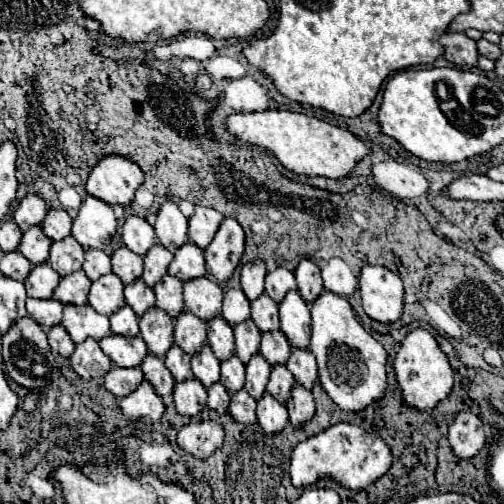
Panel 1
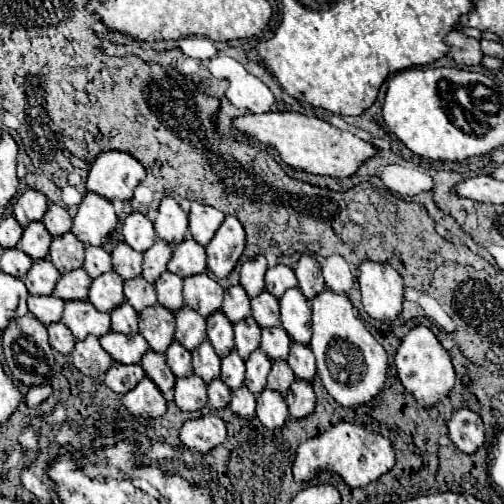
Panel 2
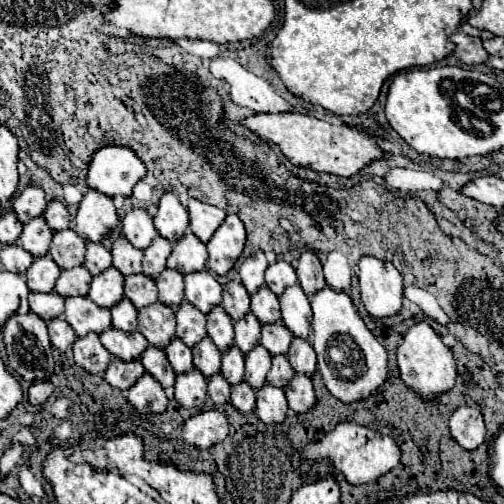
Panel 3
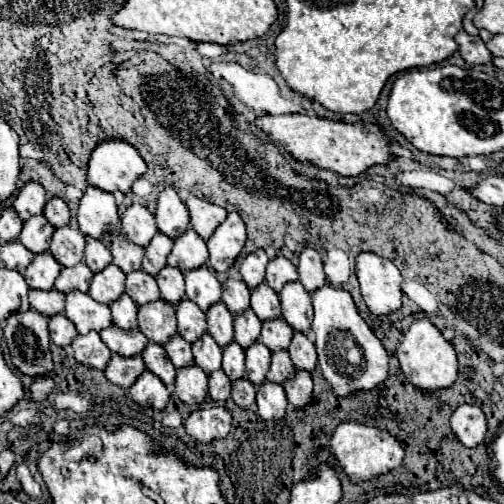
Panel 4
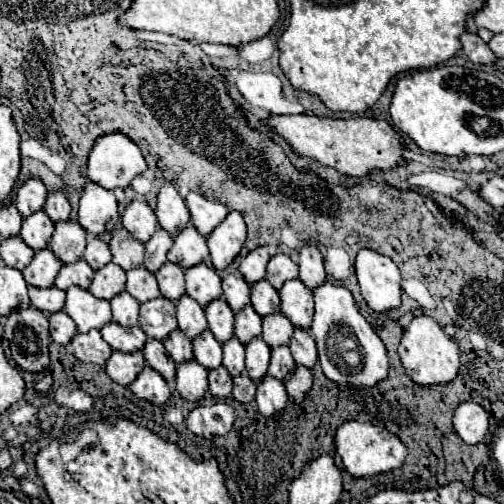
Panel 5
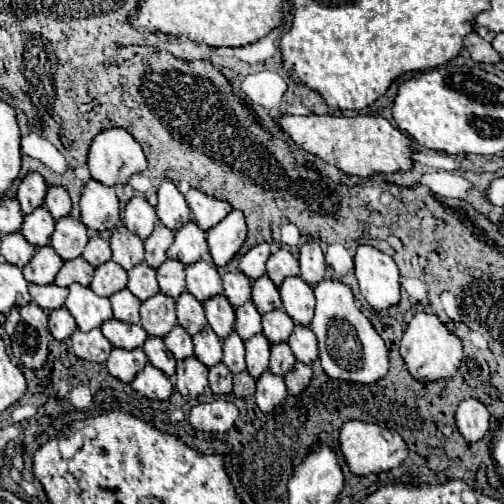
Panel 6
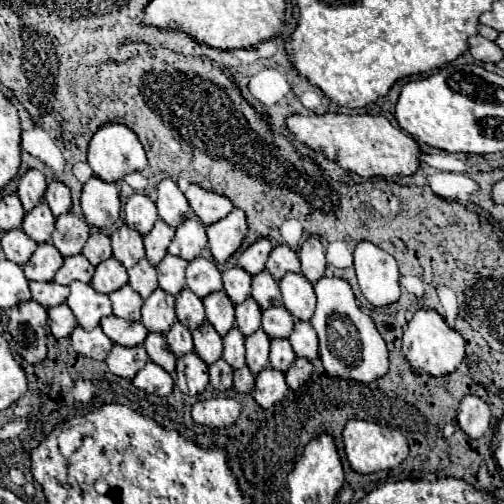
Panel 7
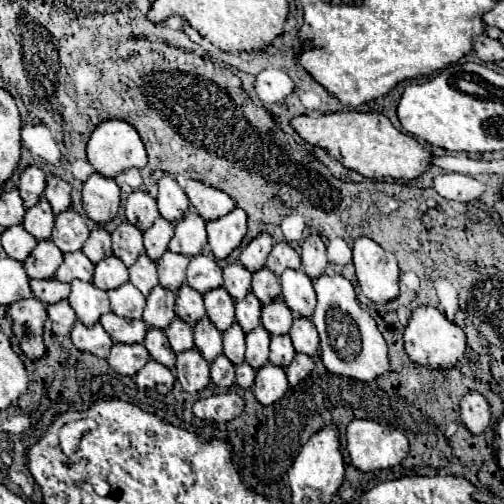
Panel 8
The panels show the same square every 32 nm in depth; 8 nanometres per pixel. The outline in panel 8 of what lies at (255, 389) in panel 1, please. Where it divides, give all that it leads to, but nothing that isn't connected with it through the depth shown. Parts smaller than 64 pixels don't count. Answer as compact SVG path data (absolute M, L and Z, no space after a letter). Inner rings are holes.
M258 326L246 336L246 362L252 364L254 370L268 364L268 344L270 334L262 326Z

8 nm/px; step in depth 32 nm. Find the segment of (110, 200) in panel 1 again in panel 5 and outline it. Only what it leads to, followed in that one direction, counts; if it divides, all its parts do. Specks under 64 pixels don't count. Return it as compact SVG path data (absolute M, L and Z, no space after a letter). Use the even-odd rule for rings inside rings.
M120 132L96 140L88 158L88 180L102 188L128 188L130 182L146 172L140 148Z

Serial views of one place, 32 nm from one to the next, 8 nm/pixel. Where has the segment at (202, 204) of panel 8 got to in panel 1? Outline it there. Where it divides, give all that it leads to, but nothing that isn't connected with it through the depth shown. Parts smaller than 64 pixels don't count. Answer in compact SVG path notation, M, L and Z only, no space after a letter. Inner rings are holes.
M196 206L196 214L188 222L188 240L204 250L212 242L222 220L224 216L214 208Z

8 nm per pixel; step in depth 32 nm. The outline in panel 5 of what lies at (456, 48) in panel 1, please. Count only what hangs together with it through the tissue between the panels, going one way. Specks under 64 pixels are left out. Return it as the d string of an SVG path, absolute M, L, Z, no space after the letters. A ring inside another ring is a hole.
M464 32L460 36L460 44L462 44L462 50L466 54L466 60L470 60L474 64L492 64L492 62L496 62L494 52L488 48L488 44L480 36Z

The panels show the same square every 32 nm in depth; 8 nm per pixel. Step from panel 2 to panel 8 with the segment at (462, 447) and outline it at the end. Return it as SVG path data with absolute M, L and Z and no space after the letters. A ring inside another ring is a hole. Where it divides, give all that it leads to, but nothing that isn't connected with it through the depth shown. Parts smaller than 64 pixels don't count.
M468 392L460 402L460 422L472 436L480 436L490 424L488 400L478 392Z

